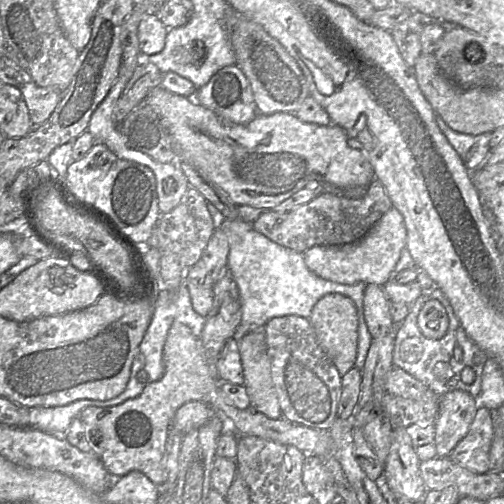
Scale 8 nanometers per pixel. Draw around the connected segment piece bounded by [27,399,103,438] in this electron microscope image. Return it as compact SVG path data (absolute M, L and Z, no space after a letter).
M83 399L65 406L33 407L29 411L29 426L40 431L66 438L72 420L89 406L101 407L103 402Z

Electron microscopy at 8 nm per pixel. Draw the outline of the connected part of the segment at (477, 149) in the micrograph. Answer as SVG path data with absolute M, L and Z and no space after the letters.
M436 116L436 122L441 132L461 157L470 173L477 171L485 162L490 153L492 133L469 135L454 131L441 117Z

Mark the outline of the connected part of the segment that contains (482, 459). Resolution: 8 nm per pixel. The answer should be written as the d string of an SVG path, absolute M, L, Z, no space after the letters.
M479 405L467 435L453 449L449 456L450 460L473 473L483 474L490 472L489 452L493 435L493 412Z

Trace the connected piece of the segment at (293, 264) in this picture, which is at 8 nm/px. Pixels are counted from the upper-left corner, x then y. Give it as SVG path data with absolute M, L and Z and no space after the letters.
M240 219L228 220L220 228L228 237L230 252L228 269L231 271L241 297L241 325L251 329L262 329L271 319L286 315L297 315L310 318L316 303L323 296L339 293L349 297L358 310L358 348L355 368L363 370L372 343L364 317L364 292L366 283L358 282L353 285L340 284L325 280L310 271L305 263L303 253L281 246L257 232L252 223Z

